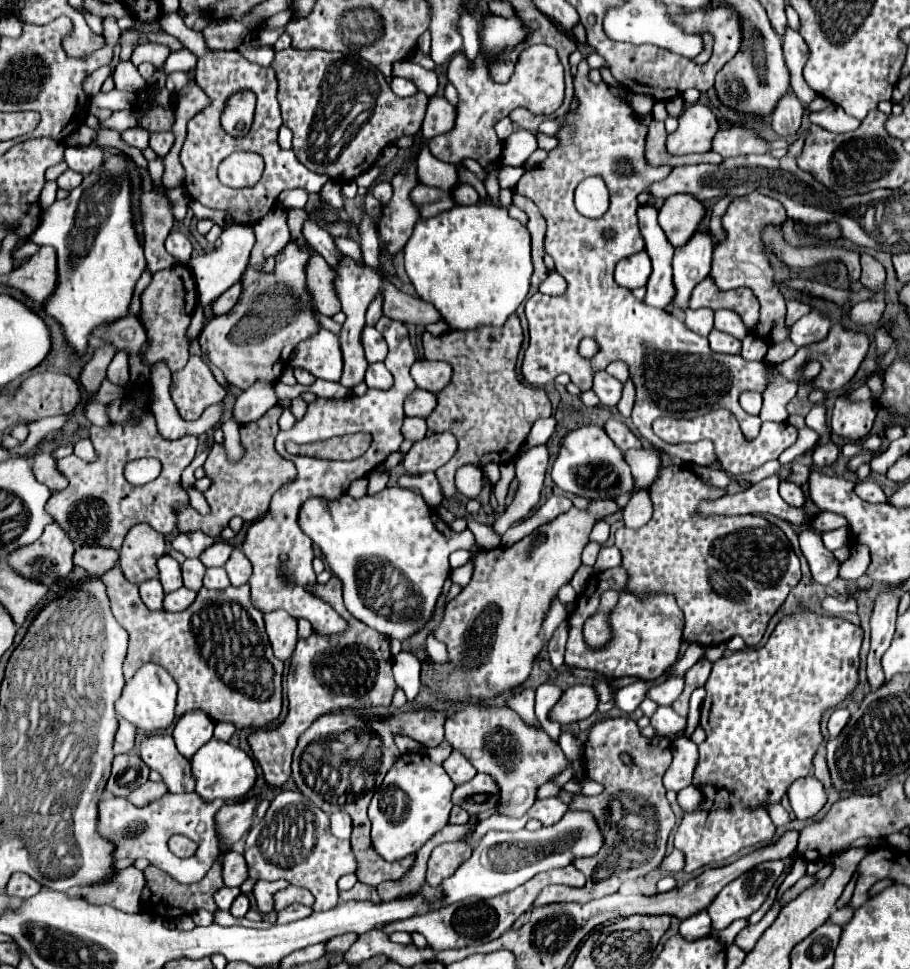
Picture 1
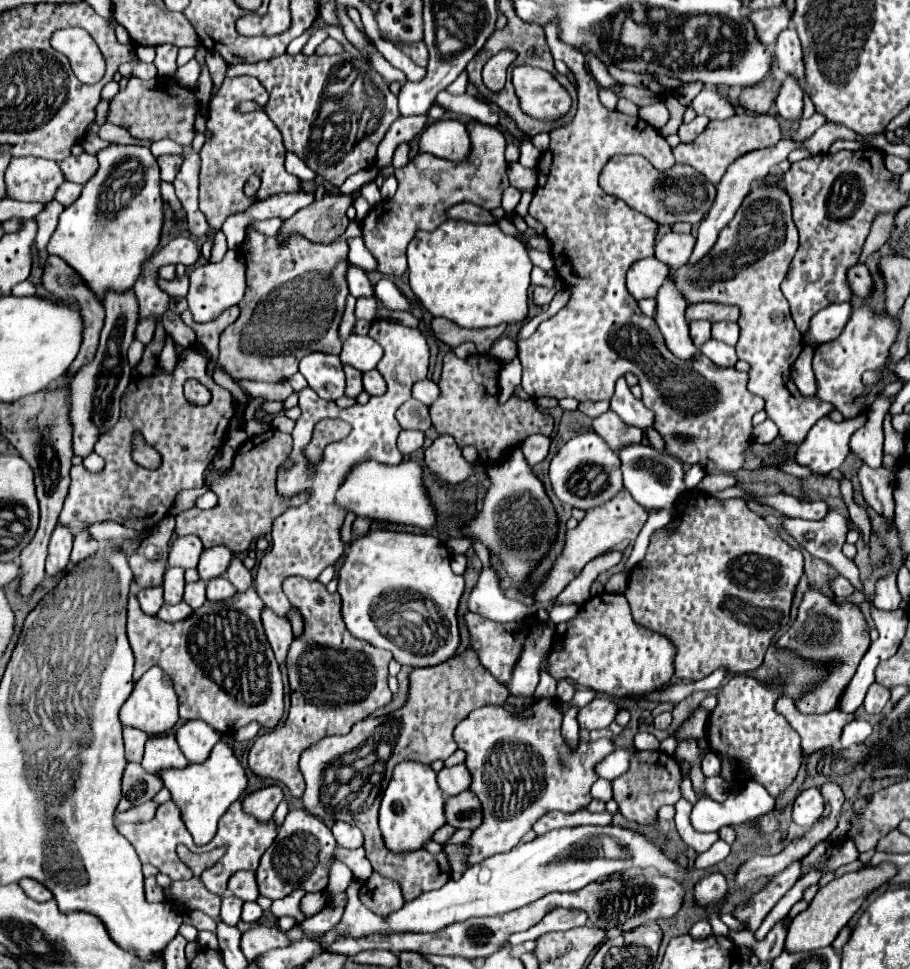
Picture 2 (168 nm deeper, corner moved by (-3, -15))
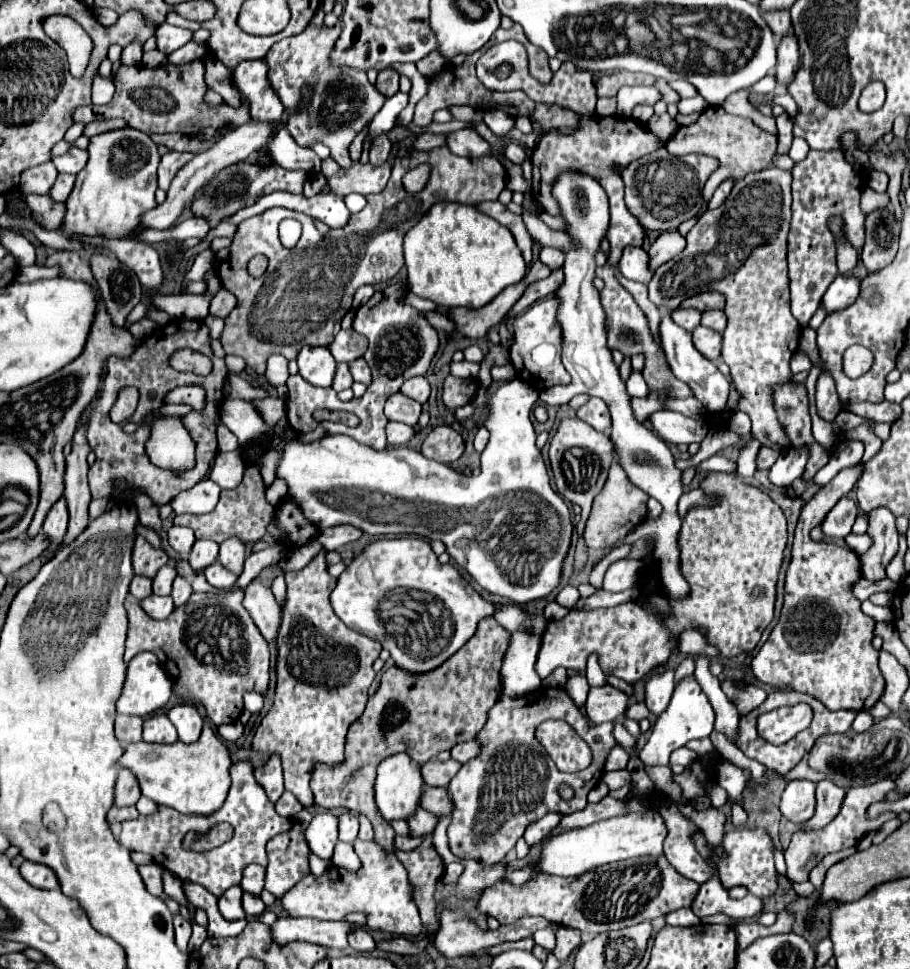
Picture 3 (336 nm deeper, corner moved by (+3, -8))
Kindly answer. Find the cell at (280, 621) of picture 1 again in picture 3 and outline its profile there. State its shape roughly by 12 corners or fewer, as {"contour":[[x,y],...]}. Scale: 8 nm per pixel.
{"contour":[[253,581],[243,605],[269,643],[281,623],[271,589]]}

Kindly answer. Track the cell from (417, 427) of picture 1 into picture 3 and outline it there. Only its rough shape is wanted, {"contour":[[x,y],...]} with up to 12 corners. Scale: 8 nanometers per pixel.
{"contour":[[387,425],[389,447],[407,445],[415,437],[413,427]]}

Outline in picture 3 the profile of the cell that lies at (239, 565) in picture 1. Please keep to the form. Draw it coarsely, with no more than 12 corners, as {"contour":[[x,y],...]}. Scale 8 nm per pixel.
{"contour":[[221,543],[217,561],[239,575],[245,561],[245,543]]}

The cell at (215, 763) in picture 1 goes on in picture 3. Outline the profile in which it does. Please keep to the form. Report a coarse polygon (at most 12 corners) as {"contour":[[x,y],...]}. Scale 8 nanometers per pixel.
{"contour":[[205,708],[191,745],[131,743],[119,765],[143,795],[209,817],[231,785],[231,757]]}

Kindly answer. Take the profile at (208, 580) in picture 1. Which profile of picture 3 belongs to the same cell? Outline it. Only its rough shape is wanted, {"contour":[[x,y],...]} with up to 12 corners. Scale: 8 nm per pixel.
{"contour":[[217,561],[205,569],[209,585],[231,589],[237,577]]}

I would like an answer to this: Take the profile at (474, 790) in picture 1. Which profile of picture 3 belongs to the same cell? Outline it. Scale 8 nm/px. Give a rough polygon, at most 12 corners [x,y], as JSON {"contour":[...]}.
{"contour":[[427,787],[421,807],[439,817],[453,813],[447,787]]}

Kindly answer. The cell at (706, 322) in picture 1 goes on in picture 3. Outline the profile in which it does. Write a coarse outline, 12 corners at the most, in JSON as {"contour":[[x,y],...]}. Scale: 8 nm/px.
{"contour":[[677,309],[671,317],[689,333],[701,323],[697,309]]}

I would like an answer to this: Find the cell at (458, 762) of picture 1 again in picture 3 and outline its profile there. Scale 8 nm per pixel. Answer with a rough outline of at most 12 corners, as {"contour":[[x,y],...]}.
{"contour":[[427,761],[421,765],[429,787],[447,787],[461,763]]}

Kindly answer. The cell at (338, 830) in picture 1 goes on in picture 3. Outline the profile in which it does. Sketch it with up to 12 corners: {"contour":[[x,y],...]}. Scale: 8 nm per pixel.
{"contour":[[351,811],[339,815],[339,841],[357,839],[359,821]]}

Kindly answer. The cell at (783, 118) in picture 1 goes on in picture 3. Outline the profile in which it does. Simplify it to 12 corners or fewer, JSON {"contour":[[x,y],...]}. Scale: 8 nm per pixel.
{"contour":[[795,35],[781,39],[777,49],[779,85],[789,85],[799,67]]}

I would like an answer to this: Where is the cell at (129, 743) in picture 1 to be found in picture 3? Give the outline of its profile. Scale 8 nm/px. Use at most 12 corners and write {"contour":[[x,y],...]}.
{"contour":[[117,715],[115,735],[123,745],[141,741],[141,717]]}

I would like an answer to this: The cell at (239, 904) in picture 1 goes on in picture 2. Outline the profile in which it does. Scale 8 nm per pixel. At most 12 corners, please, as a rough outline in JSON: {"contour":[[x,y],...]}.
{"contour":[[245,902],[241,920],[257,922],[263,914],[257,902]]}

